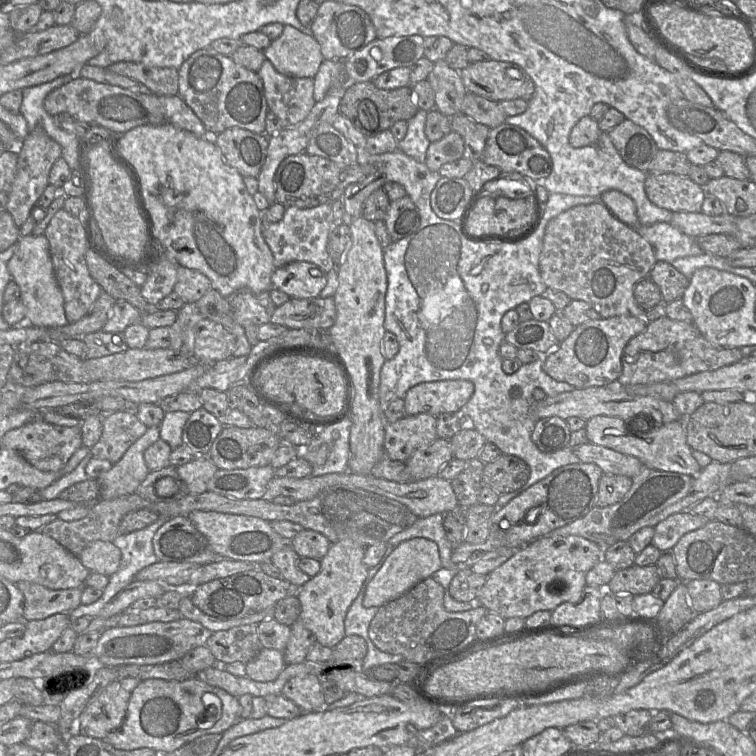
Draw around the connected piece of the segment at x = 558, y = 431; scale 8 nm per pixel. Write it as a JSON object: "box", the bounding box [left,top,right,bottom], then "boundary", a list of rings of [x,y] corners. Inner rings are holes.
{"box":[531,416,570,452],"boundary":[[[552,416],[536,421],[531,439],[541,451],[552,452],[569,447],[570,434],[566,420]]]}

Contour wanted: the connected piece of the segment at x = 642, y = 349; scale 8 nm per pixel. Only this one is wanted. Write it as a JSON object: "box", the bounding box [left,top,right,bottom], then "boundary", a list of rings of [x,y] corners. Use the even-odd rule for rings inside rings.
{"box":[617,316,743,385],"boundary":[[[665,316],[649,322],[642,333],[627,343],[622,355],[622,372],[617,381],[623,385],[672,381],[729,366],[743,357],[739,348],[712,345],[693,323],[672,320]]]}

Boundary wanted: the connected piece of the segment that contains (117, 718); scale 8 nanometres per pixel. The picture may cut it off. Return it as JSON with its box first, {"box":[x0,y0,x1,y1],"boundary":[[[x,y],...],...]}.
{"box":[77,680,130,740],"boundary":[[[118,680],[109,683],[85,706],[77,722],[77,732],[105,740],[110,732],[124,723],[130,696]]]}

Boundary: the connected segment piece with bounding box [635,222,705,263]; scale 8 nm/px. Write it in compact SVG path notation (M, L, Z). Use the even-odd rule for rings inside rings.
M659 222L649 226L639 225L636 231L654 248L657 261L672 263L678 258L699 256L705 252L693 238L670 223Z

